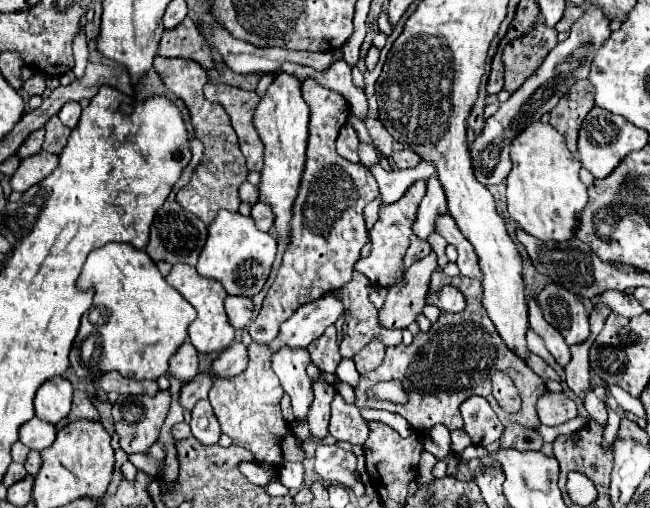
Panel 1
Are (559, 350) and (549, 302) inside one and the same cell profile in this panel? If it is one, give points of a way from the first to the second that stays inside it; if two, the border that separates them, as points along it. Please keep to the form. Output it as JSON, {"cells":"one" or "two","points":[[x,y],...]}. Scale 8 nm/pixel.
{"cells":"two","points":[[534,297],[539,303],[544,319],[554,329],[557,329],[560,335],[564,337],[565,342],[571,346]]}

